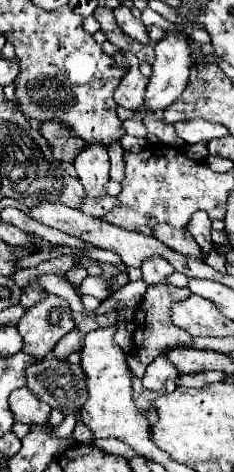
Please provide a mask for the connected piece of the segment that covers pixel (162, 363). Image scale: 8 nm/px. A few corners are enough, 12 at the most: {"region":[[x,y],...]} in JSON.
{"region":[[159,355],[141,379],[147,389],[165,389],[179,375],[167,355]]}

